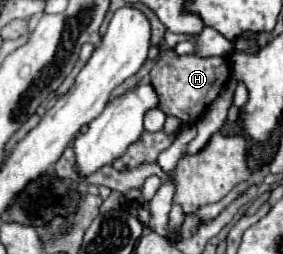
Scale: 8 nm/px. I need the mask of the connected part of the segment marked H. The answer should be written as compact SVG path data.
M165 50L151 74L149 84L153 86L157 98L159 98L159 110L163 110L167 116L175 116L181 120L181 126L195 124L203 112L209 108L209 104L221 94L221 90L231 80L231 62L227 56L213 56L213 58L199 58L199 56L179 56L175 50Z

